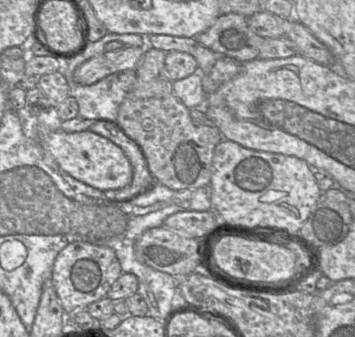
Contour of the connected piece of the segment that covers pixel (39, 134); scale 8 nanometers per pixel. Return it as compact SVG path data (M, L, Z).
M22 120L22 127L26 136L38 141L52 155L58 171L66 172L74 179L101 191L122 189L132 182L133 168L129 159L109 139L88 130L74 133L52 131L35 120Z

